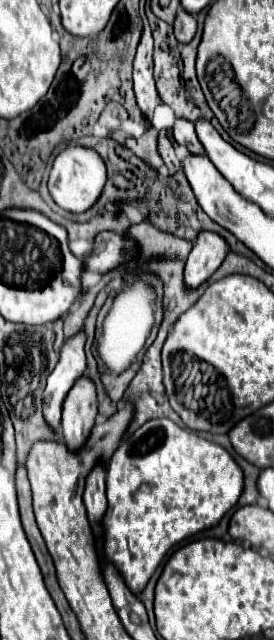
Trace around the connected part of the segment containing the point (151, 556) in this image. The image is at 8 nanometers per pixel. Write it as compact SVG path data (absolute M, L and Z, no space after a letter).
M169 418L149 420L127 436L113 454L107 468L107 514L105 514L105 552L123 574L127 586L139 594L157 570L167 550L183 538L219 524L219 520L239 502L243 494L243 472L231 454L195 432L177 426Z

